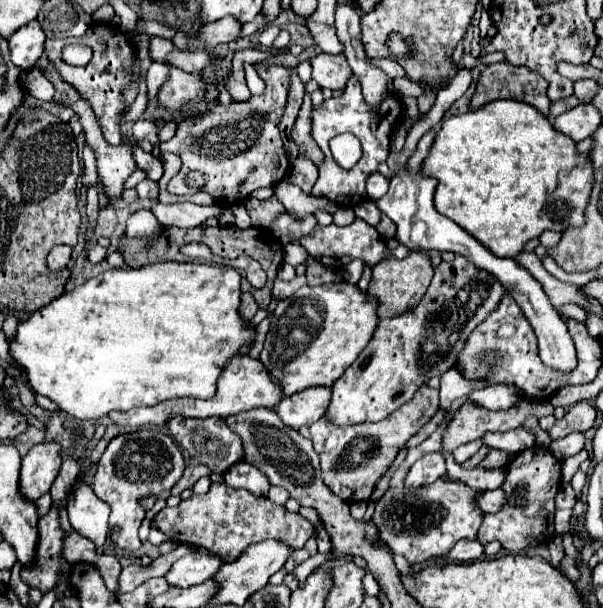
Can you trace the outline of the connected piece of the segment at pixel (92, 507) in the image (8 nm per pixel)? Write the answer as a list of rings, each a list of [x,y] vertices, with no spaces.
[[[78,483],[66,509],[70,527],[82,537],[90,539],[96,547],[102,547],[108,537],[110,509],[104,501],[98,501],[98,497],[94,497],[90,485]]]

